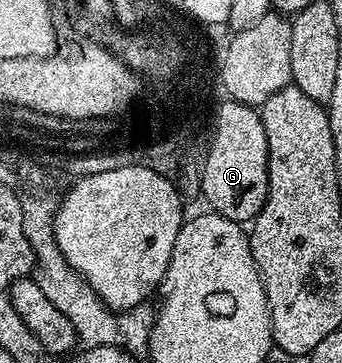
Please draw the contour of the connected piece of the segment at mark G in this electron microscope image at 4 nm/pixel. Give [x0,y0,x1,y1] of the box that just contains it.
[199,101,269,225]

